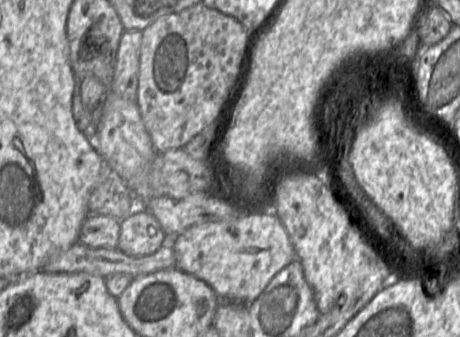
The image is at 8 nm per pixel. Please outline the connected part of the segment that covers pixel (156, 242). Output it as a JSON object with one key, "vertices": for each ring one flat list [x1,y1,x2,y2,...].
{"vertices":[[136,209,120,221,117,249,129,256,151,255,163,244,166,234,158,220,146,209]]}

